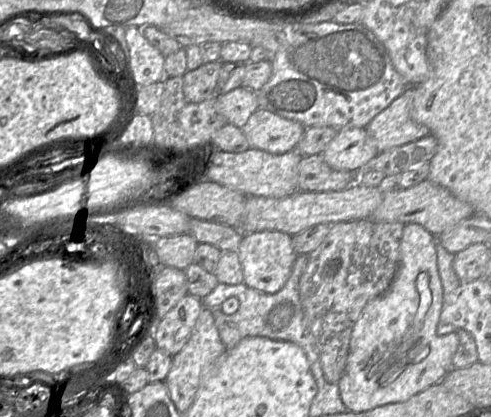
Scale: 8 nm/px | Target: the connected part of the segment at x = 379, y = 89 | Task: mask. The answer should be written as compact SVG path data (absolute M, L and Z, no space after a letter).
M288 22L288 26L284 26L281 31L286 34L285 46L269 58L272 64L271 76L263 87L255 91L258 109L296 121L305 128L332 127L339 132L354 127L365 128L405 90L405 81L395 70L385 45L361 22Z

